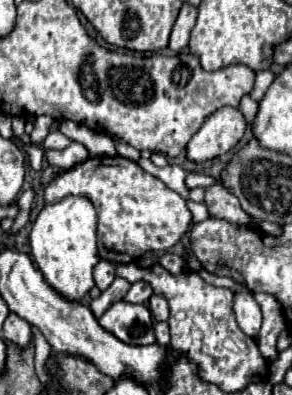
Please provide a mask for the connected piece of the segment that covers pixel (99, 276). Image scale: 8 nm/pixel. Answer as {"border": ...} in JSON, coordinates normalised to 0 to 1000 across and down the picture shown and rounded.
{"border":[[[342,658],[322,678],[322,714],[342,734],[363,734],[384,709],[397,699],[397,663],[370,663],[370,658]]]}

